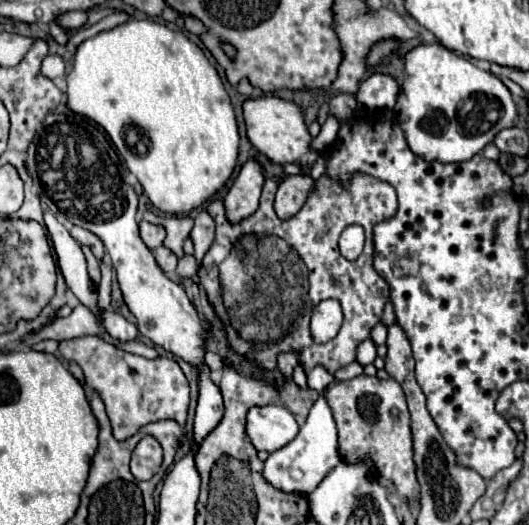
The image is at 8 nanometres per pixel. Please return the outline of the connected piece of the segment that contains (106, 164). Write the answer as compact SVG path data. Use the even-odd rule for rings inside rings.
M50 112L46 116L46 120L42 122L42 132L34 138L32 142L32 150L30 154L34 156L34 172L40 178L44 192L48 194L48 198L58 206L60 212L64 212L68 216L68 220L76 226L82 226L90 232L94 232L106 246L114 270L118 274L118 282L124 294L124 302L128 306L128 310L138 318L138 330L142 332L142 336L150 338L156 346L162 346L164 350L184 358L190 364L196 364L202 374L200 374L200 398L198 398L198 406L196 406L196 416L194 416L194 444L192 444L192 452L196 452L198 444L216 428L216 424L222 420L224 416L224 406L222 406L222 394L218 390L218 386L210 380L208 376L208 368L204 364L204 340L206 340L206 324L198 318L194 304L190 302L190 298L186 296L182 284L172 282L164 276L164 272L158 268L158 264L154 264L154 256L152 252L146 248L146 244L142 242L140 234L138 234L138 222L136 222L136 208L138 208L138 196L134 192L134 188L130 184L124 182L124 166L116 154L116 148L112 146L112 142L108 140L106 132L102 126L98 126L94 120L80 116L80 114L56 114Z

